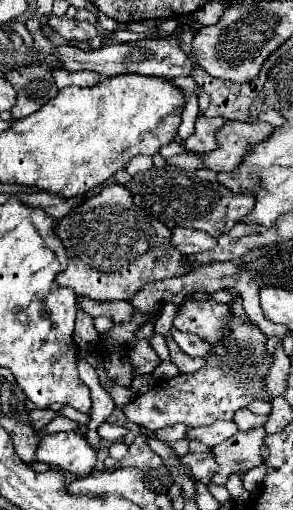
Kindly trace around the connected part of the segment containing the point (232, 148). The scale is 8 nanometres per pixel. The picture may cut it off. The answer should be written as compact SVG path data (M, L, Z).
M226 121L220 131L216 133L218 137L218 147L206 155L174 155L168 157L168 165L176 165L186 171L194 169L210 169L210 171L234 171L246 149L260 143L272 133L272 125L268 123L240 123L240 121Z

